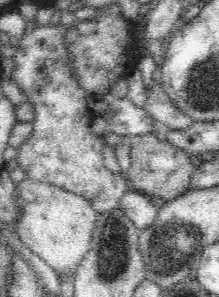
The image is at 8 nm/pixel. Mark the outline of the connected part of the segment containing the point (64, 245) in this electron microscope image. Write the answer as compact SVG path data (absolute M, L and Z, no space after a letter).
M25 178L16 185L16 200L21 209L17 234L21 242L36 254L60 279L72 279L87 253L91 251L97 214L88 199L51 184Z

